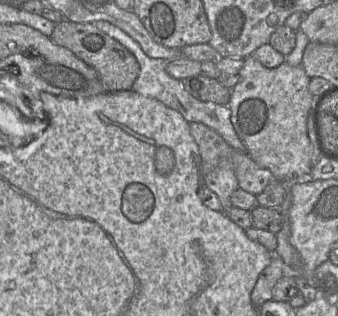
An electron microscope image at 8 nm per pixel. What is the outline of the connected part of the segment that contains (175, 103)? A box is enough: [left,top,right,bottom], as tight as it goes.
[93,21,246,153]

